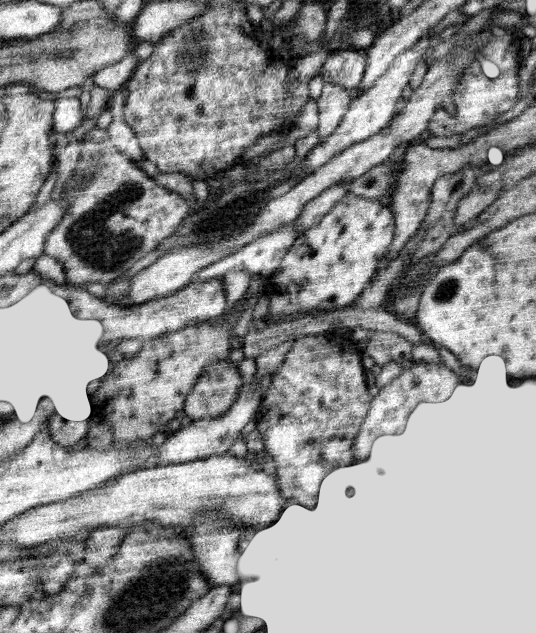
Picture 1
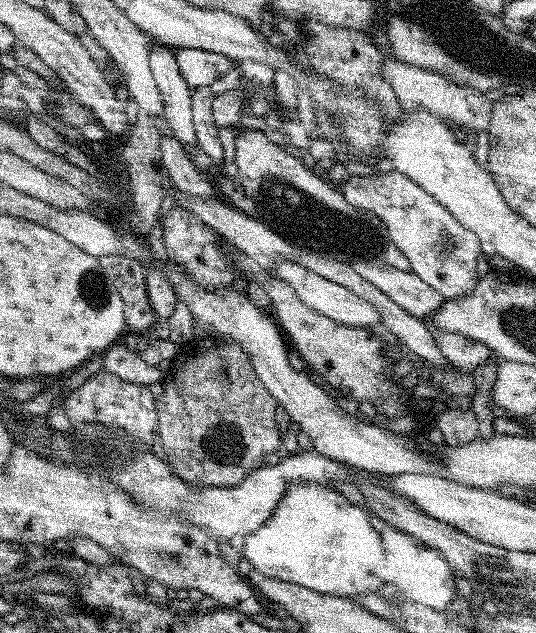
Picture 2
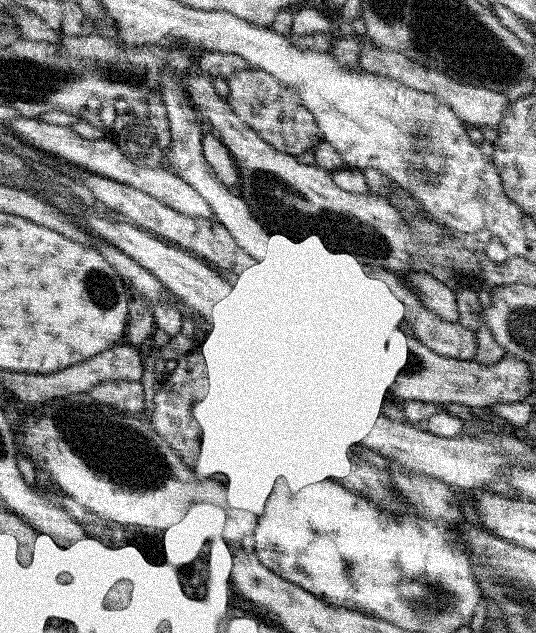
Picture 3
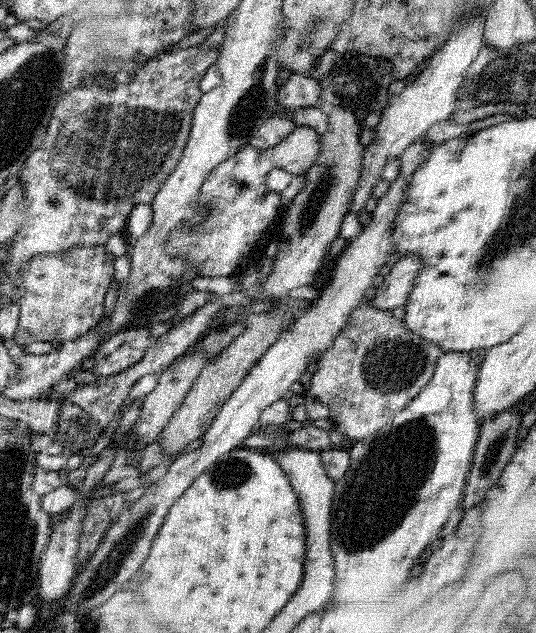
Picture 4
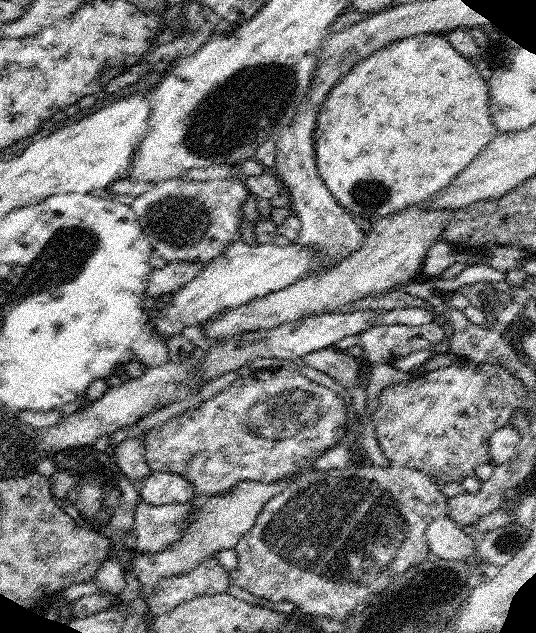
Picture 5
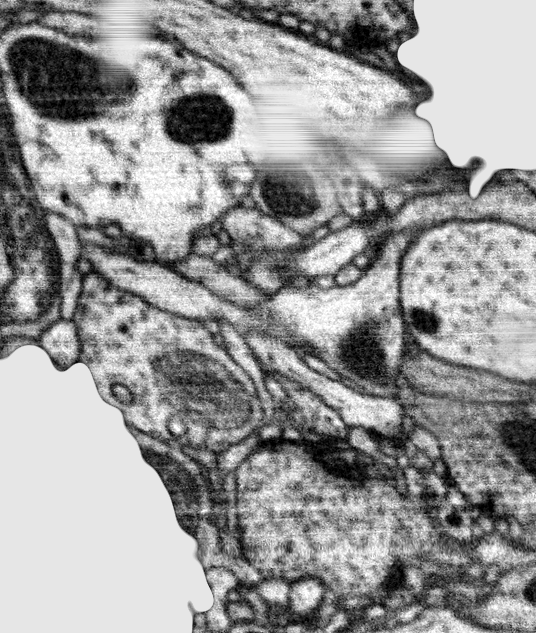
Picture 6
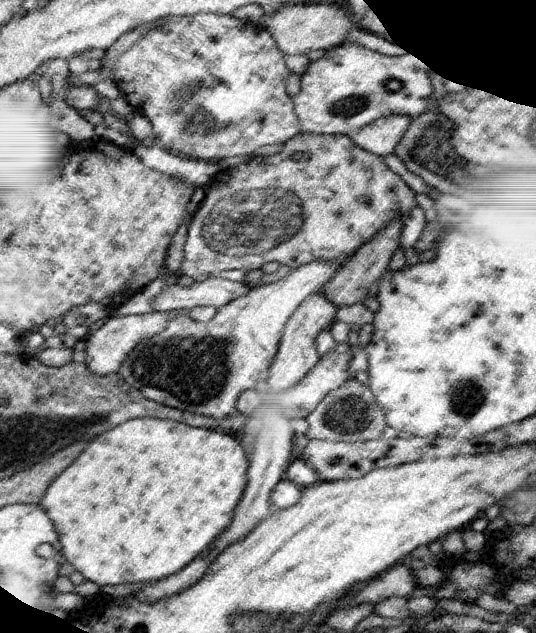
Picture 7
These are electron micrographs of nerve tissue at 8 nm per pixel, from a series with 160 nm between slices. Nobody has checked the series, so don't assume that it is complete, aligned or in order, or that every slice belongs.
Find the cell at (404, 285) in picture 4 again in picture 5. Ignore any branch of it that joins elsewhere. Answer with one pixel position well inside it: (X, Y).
(174, 276)

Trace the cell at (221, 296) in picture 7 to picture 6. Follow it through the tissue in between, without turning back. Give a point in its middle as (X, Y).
(325, 422)

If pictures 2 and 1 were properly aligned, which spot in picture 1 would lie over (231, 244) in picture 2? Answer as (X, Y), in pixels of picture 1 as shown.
(304, 244)

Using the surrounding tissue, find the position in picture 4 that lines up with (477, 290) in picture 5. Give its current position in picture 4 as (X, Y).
(90, 429)

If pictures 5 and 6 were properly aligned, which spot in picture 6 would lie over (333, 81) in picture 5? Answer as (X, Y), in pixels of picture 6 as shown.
(492, 219)

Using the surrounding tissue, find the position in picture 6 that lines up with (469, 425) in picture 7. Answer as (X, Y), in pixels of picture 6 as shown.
(223, 92)

